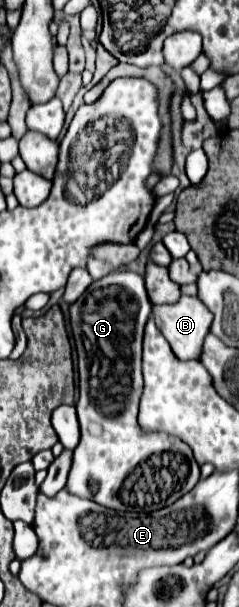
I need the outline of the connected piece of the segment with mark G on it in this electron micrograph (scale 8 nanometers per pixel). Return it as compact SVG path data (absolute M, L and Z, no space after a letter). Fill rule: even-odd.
M115 271L105 279L93 281L91 287L71 305L71 327L79 357L79 401L75 409L81 425L81 441L73 451L67 489L73 495L87 497L115 511L147 511L153 507L167 507L189 493L199 481L199 465L187 443L167 433L143 431L137 423L137 407L143 391L141 341L151 309L153 305L149 303L145 281L139 273L133 271ZM133 471L135 495L129 481Z

